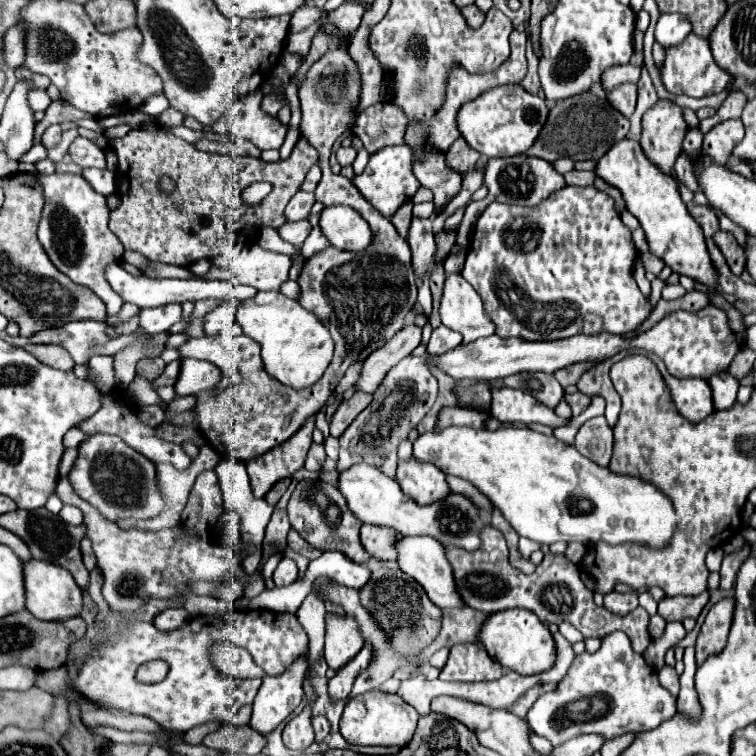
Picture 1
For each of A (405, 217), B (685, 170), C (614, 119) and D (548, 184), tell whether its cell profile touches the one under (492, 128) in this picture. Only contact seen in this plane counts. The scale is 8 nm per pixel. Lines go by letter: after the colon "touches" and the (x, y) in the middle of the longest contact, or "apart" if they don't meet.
A: apart
B: apart
C: touches (540, 131)
D: touches (504, 155)

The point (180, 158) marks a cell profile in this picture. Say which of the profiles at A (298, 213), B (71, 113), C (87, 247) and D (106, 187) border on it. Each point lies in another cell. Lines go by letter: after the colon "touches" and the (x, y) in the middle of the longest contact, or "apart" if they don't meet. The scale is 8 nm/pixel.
A: touches (287, 204)
B: apart
C: touches (114, 233)
D: touches (115, 181)

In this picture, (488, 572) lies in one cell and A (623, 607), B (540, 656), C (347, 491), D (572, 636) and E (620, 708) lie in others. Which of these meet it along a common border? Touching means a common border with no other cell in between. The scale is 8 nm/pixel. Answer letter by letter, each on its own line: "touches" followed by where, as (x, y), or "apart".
A: touches (618, 613)
B: touches (522, 608)
C: touches (468, 549)
D: touches (574, 626)
E: touches (627, 637)

